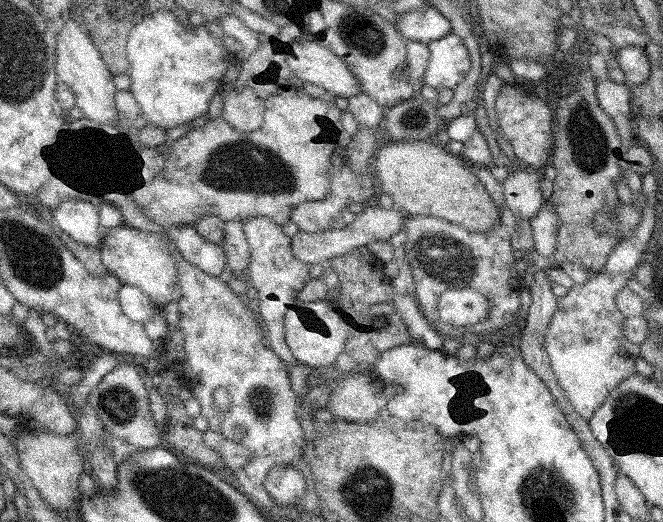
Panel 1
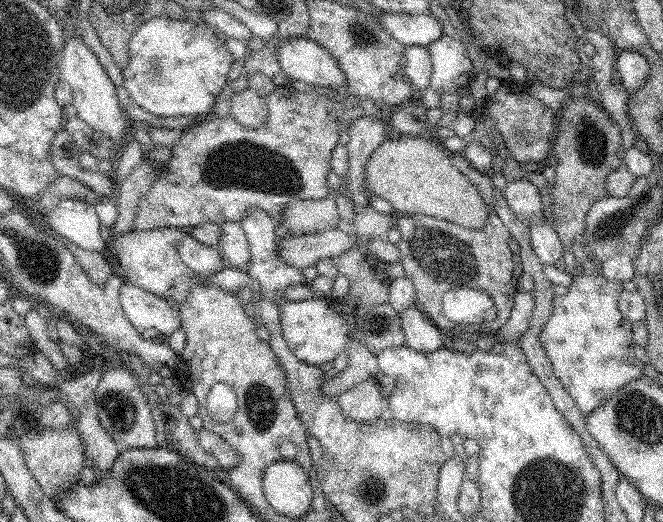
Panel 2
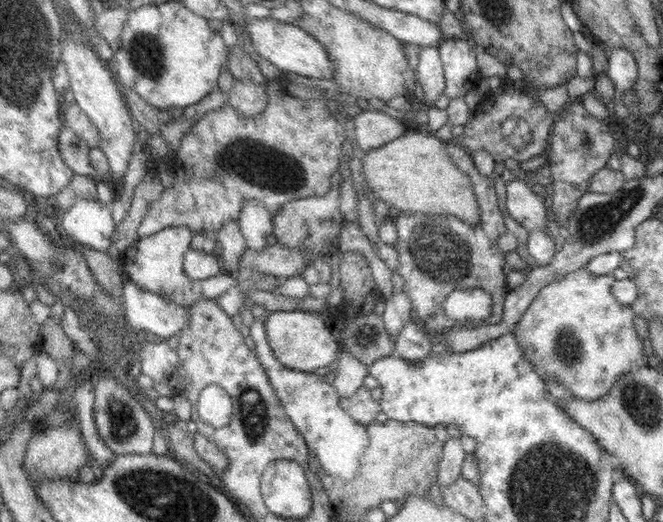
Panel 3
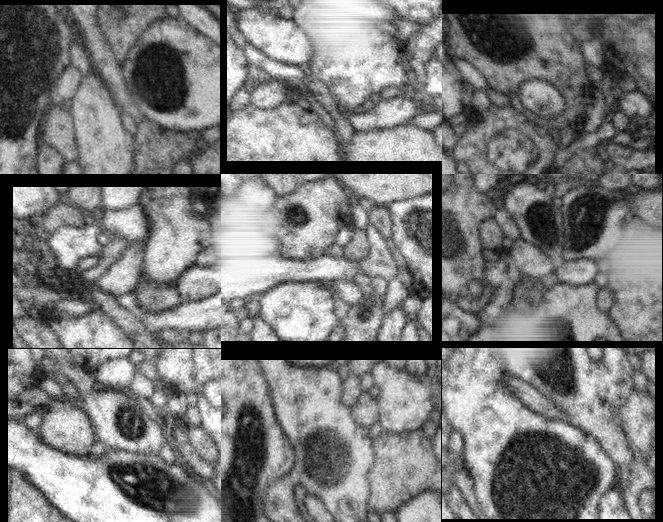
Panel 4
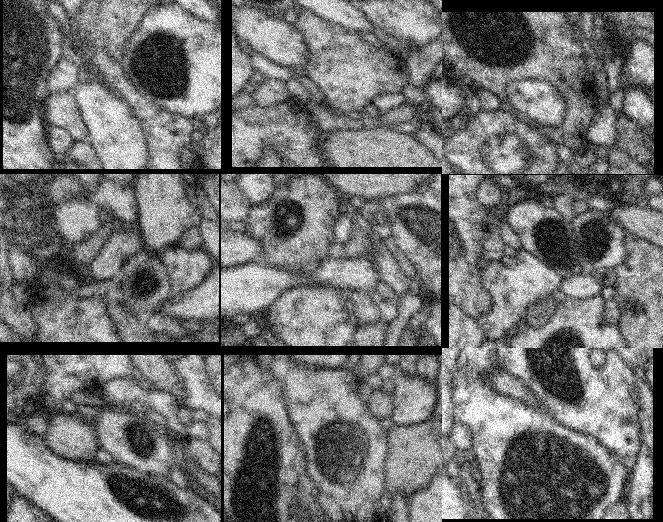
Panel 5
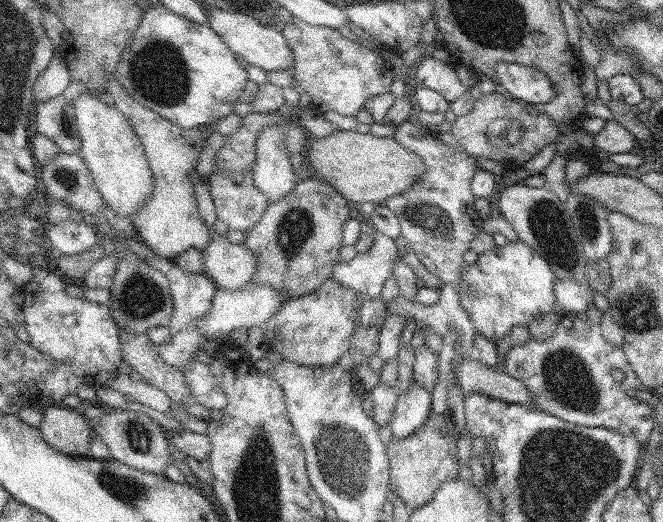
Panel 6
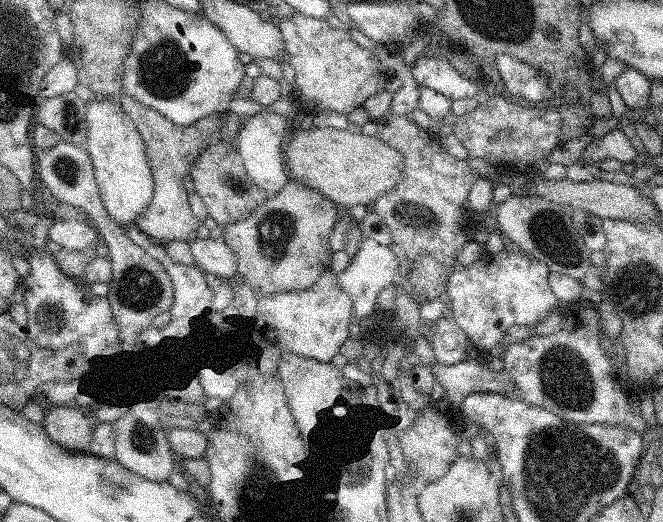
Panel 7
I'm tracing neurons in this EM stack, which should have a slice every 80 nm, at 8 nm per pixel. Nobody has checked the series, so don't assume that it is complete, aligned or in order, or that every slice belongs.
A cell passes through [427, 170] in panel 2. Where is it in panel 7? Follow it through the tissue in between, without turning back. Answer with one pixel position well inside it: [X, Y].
[353, 169]

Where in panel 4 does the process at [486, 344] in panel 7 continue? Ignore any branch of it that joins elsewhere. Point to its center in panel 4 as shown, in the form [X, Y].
[521, 260]

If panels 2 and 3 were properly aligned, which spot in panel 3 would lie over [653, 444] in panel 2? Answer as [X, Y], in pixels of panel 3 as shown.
[653, 438]

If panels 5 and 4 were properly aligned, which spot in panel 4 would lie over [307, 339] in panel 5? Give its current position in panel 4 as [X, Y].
[292, 325]

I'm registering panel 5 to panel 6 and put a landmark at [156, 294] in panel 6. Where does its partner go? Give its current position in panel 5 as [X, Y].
[155, 278]

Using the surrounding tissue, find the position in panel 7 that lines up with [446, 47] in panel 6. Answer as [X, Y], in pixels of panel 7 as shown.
[450, 44]

